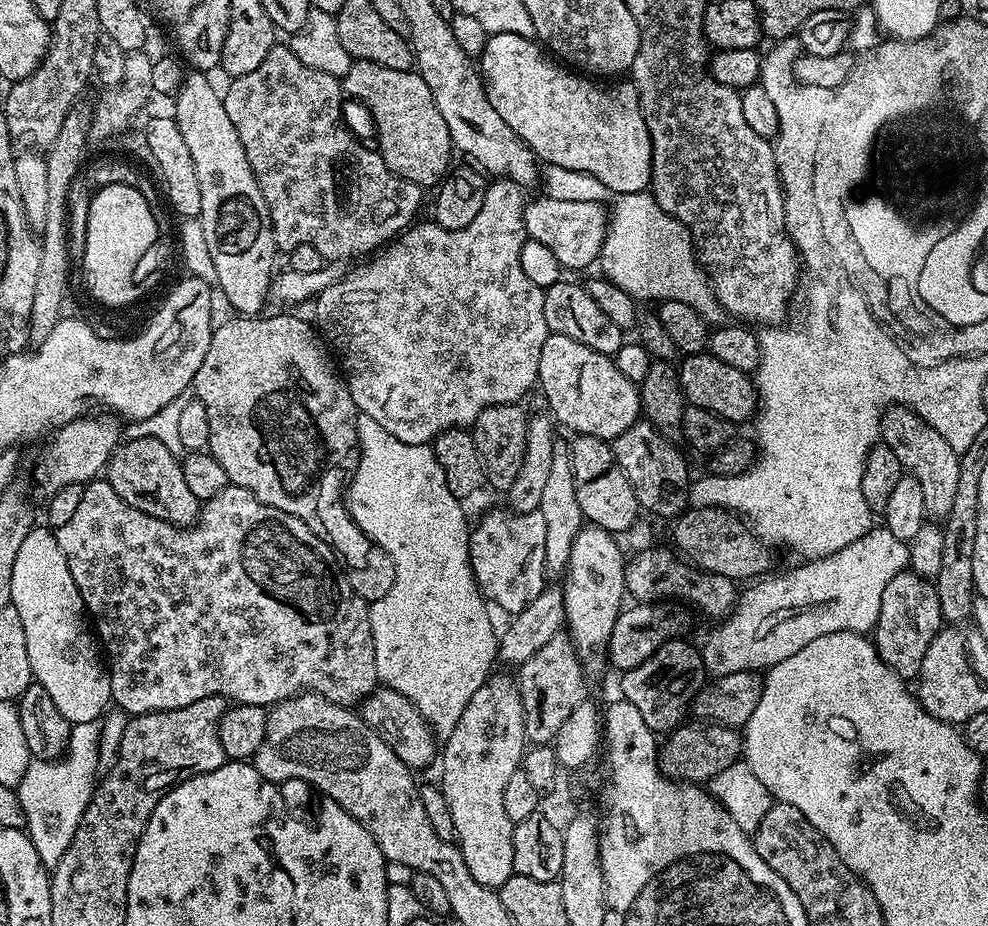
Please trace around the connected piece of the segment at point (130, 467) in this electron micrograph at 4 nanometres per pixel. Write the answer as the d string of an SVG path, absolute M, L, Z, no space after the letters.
M133 436L125 439L108 460L106 467L108 485L134 510L150 514L159 520L187 528L195 524L200 516L201 501L190 494L186 486L186 474L182 474L182 463L177 453L166 450L162 442L149 436Z

